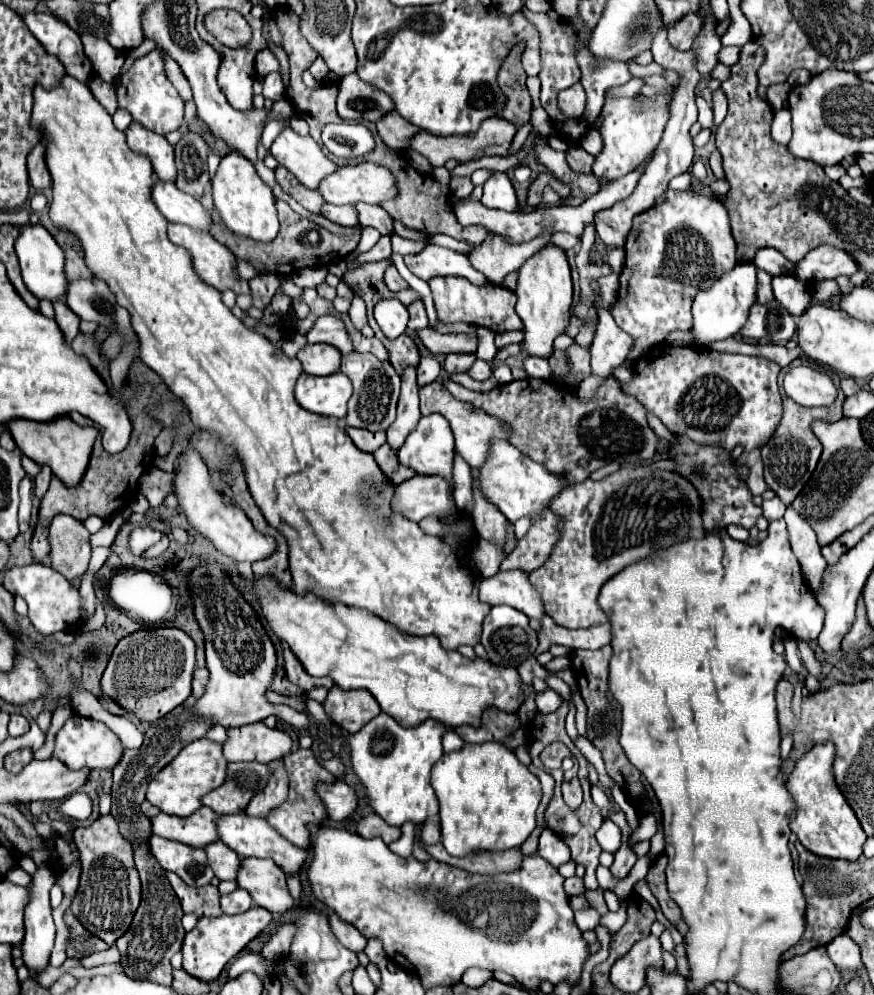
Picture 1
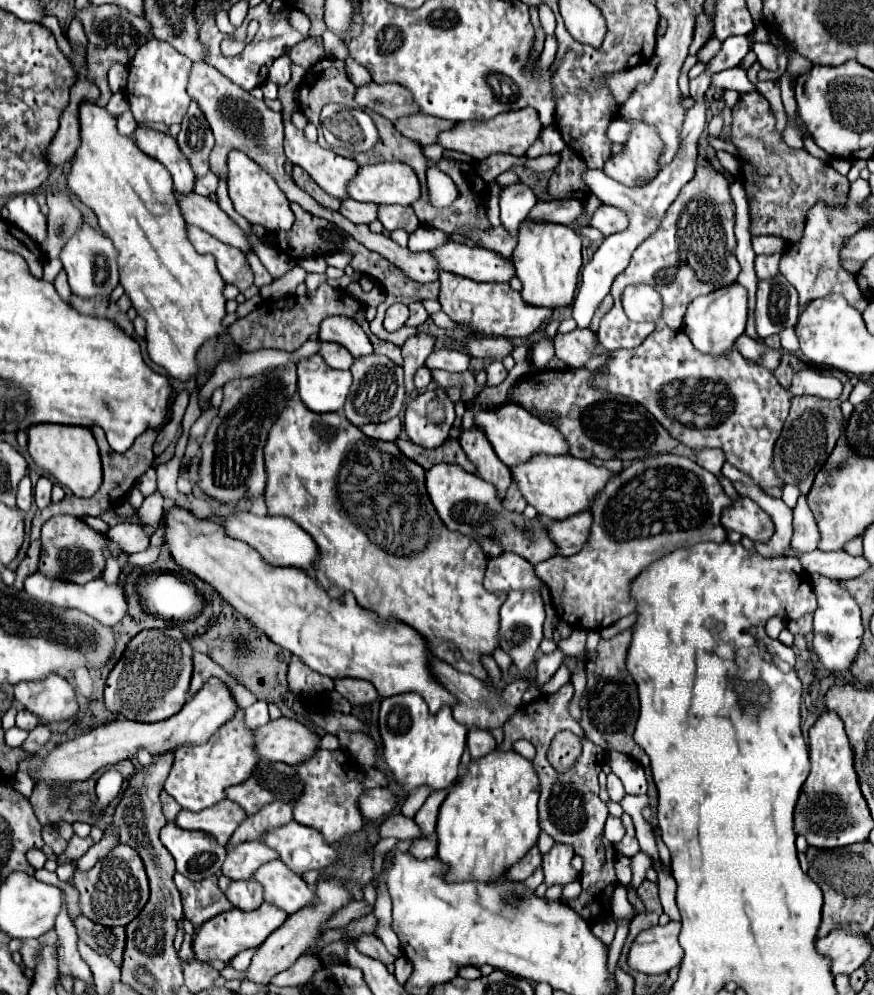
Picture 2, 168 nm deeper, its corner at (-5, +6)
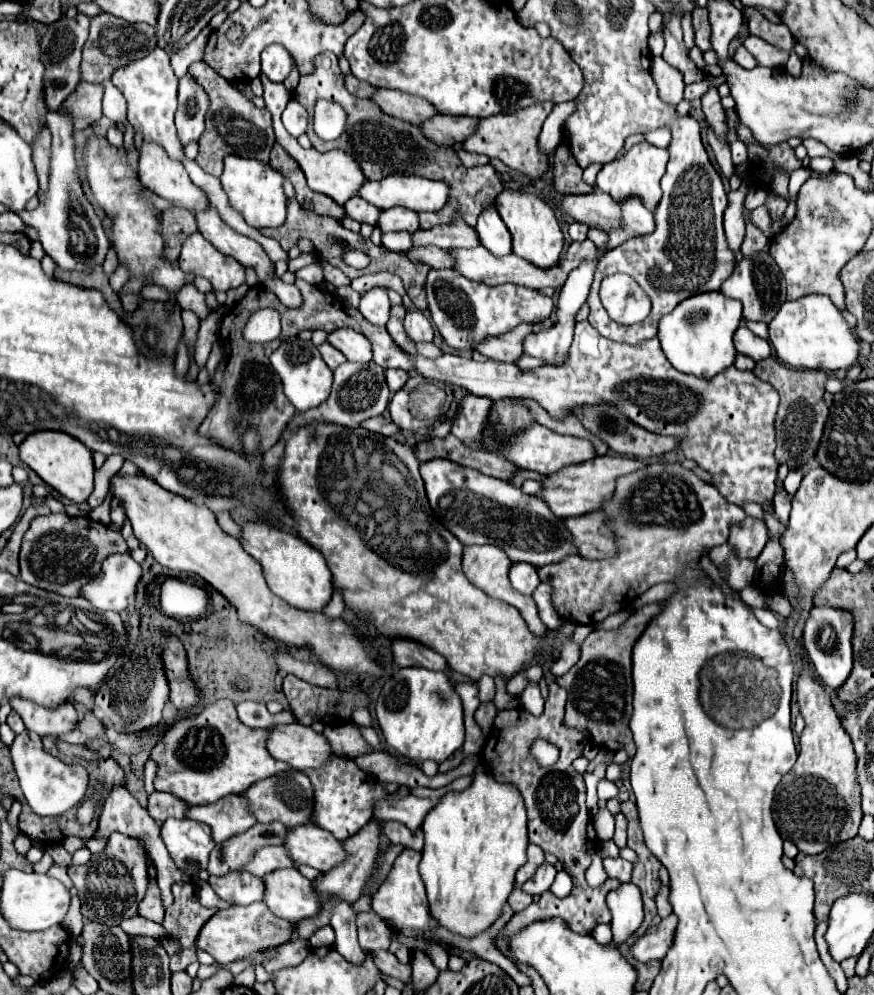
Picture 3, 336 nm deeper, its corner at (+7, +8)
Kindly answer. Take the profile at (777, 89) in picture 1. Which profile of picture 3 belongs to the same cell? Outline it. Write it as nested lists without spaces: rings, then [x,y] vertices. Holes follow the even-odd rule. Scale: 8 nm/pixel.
[[[748,36],[744,40],[744,46],[756,56],[760,66],[784,66],[788,62],[788,52],[780,50],[778,46],[758,38],[758,36]]]

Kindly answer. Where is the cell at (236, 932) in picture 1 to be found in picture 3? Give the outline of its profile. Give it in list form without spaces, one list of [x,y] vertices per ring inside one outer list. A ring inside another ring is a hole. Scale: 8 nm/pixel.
[[[254,902],[250,906],[230,906],[228,910],[218,910],[208,924],[200,930],[196,946],[208,952],[218,964],[230,964],[242,958],[250,958],[258,952],[276,948],[290,942],[296,936],[296,924],[274,916],[264,902]]]

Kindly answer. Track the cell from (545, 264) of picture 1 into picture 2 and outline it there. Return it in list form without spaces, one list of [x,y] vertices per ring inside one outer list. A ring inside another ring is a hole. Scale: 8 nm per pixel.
[[[534,224],[530,228],[524,226],[524,230],[520,230],[518,246],[512,254],[512,264],[516,268],[516,276],[522,282],[520,294],[524,296],[524,302],[552,310],[566,308],[572,304],[578,272],[582,266],[580,236],[572,228],[560,224]]]

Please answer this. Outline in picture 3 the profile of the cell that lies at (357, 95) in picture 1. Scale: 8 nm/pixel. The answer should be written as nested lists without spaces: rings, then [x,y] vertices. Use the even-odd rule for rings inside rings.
[[[378,88],[372,100],[382,108],[382,112],[388,112],[390,116],[412,122],[412,124],[422,124],[424,120],[438,114],[436,108],[428,104],[428,100],[416,98],[412,94],[404,94],[400,90]]]

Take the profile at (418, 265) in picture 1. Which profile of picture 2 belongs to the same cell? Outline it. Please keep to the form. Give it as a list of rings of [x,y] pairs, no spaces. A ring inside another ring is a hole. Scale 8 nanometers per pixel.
[[[446,242],[430,254],[436,258],[440,270],[472,278],[476,282],[510,282],[514,276],[512,260],[486,248],[468,248],[456,242]]]

